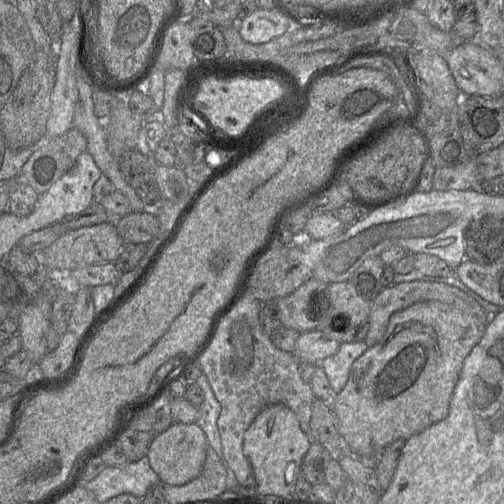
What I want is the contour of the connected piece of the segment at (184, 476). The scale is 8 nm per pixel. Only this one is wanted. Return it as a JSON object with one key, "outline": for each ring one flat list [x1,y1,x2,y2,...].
{"outline":[[173,423,164,432,153,436,146,456,150,466,165,485,183,485,202,471,209,444,201,427,196,423]]}

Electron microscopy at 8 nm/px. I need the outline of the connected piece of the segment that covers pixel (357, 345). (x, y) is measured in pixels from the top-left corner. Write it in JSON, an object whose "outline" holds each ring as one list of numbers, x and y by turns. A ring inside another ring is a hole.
{"outline":[[365,341,341,343,335,354,315,364,321,365,325,371,335,394,345,387,354,361,368,348]]}

